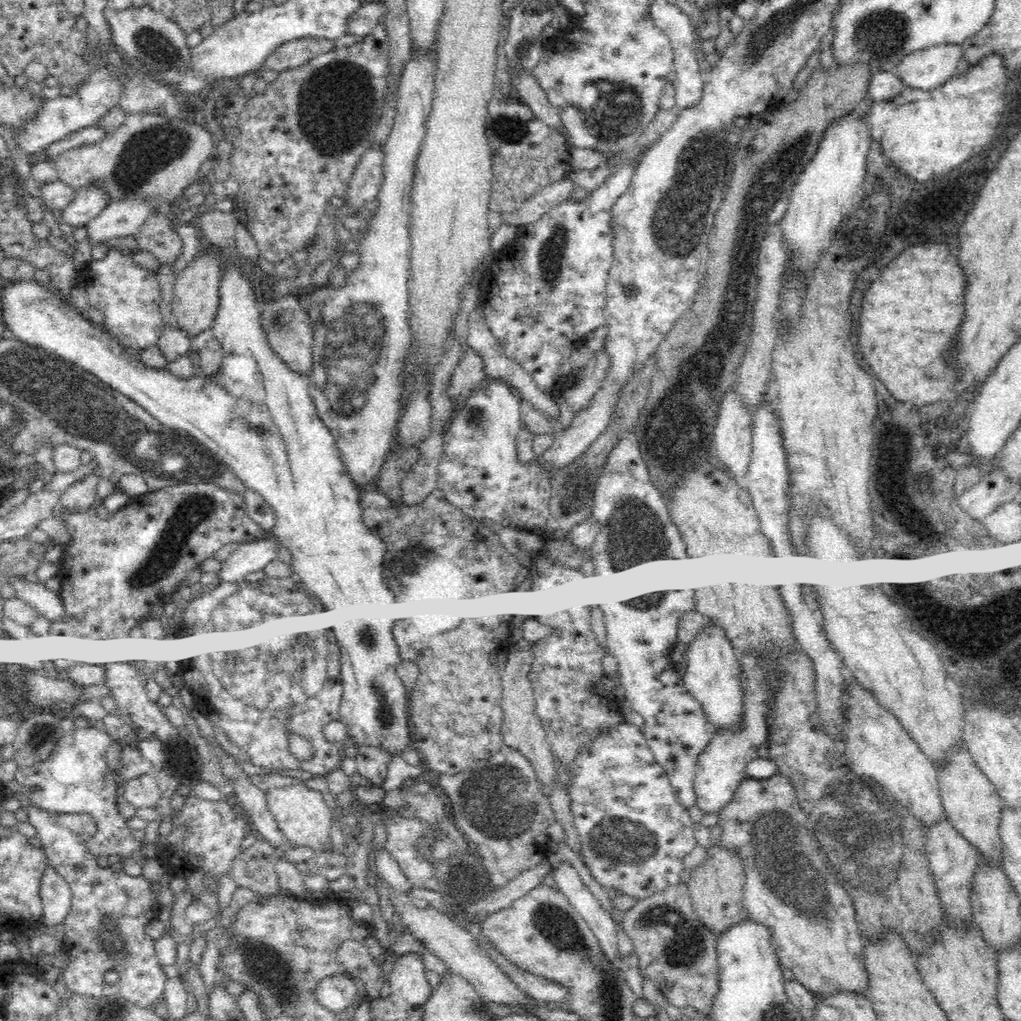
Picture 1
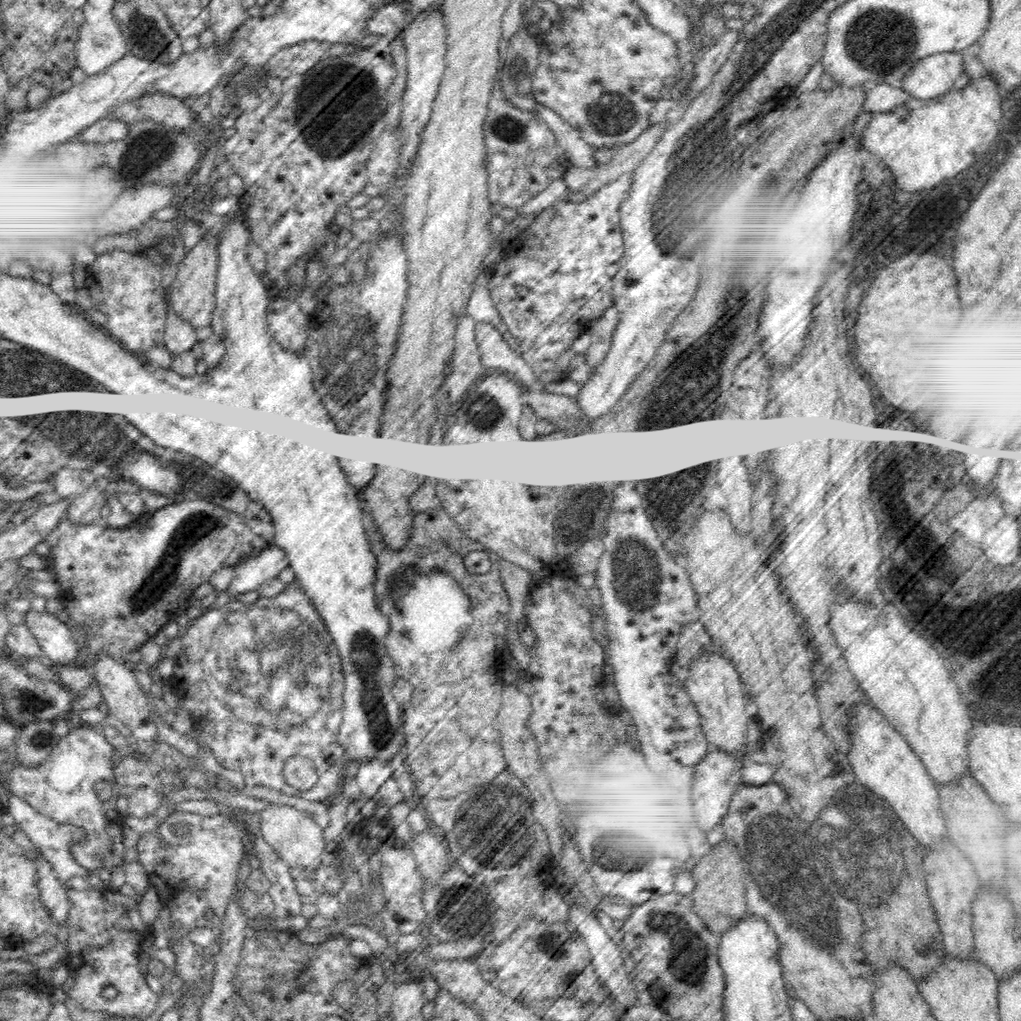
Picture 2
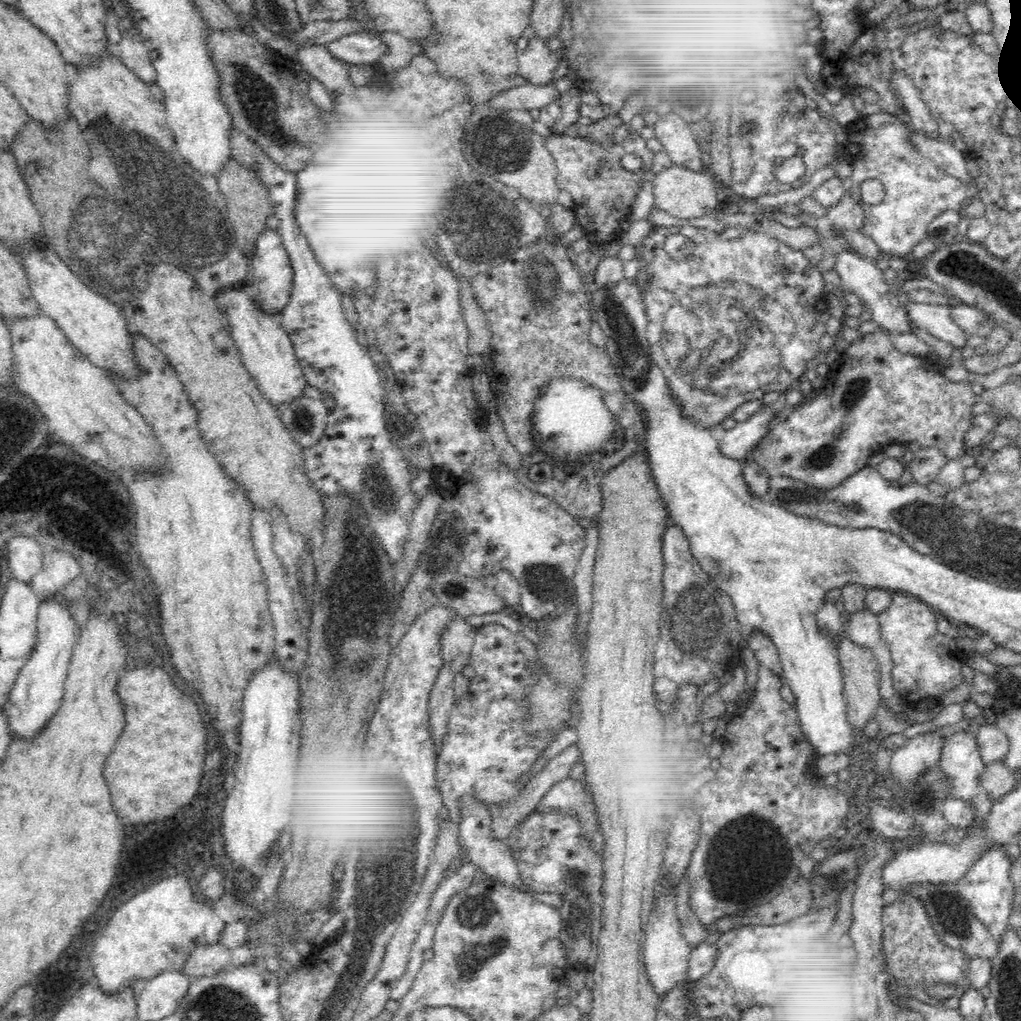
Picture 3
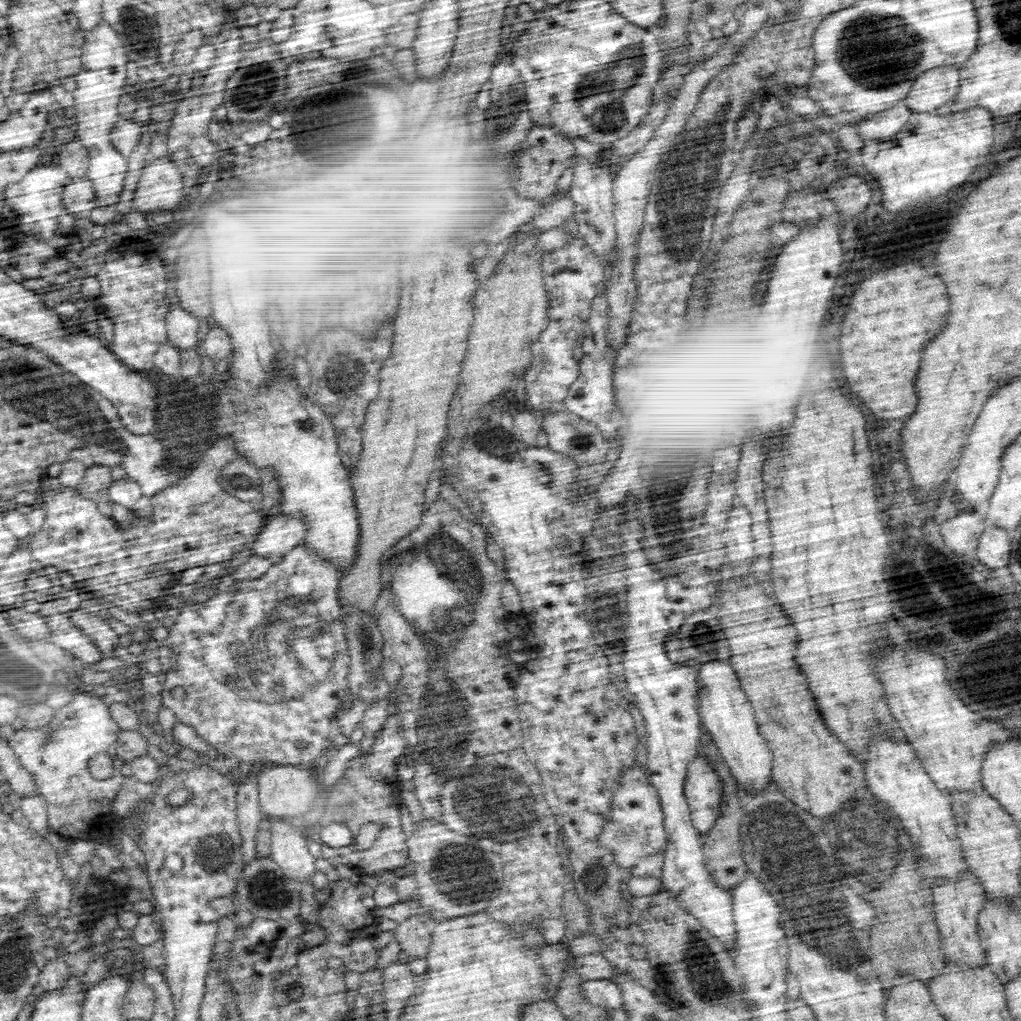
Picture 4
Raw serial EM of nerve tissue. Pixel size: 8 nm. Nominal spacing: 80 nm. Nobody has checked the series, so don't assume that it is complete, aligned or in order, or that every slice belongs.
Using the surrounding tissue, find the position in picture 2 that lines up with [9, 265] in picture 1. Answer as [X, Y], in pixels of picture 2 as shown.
[10, 268]

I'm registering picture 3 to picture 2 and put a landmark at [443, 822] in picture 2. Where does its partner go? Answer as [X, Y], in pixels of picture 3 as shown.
[531, 224]

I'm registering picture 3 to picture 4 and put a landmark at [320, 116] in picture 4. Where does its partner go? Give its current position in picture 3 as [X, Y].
[762, 869]

